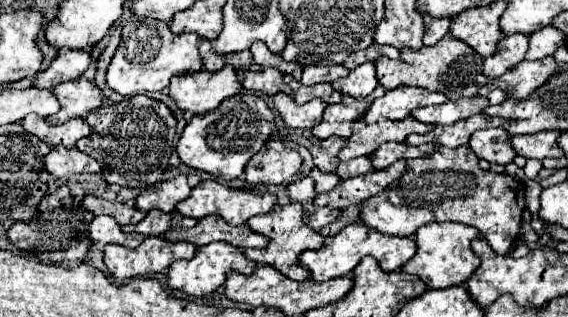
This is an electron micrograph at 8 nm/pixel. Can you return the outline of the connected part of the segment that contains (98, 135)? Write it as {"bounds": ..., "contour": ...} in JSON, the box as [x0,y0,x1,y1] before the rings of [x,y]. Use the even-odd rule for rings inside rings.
{"bounds":[85,96,177,188],"contour":[[[149,96],[125,98],[117,104],[95,108],[85,122],[91,126],[91,150],[87,154],[101,164],[103,178],[109,184],[147,188],[149,182],[159,182],[161,174],[169,168],[177,120],[161,100]]]}

